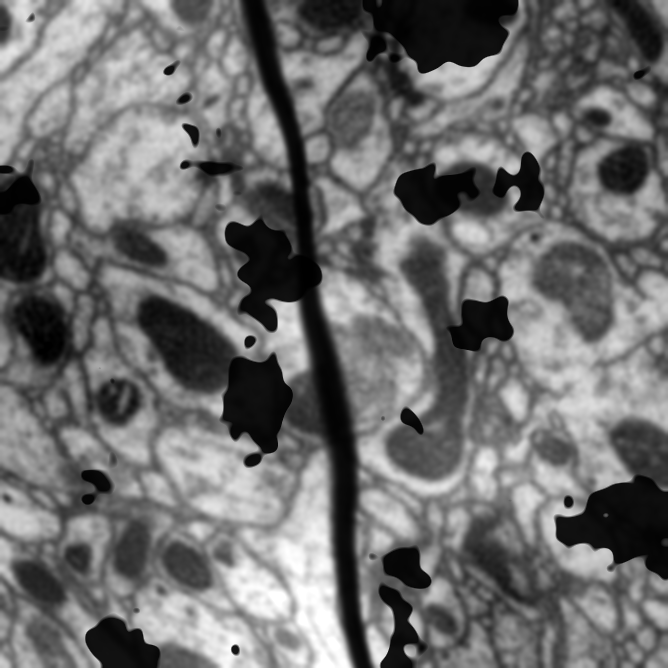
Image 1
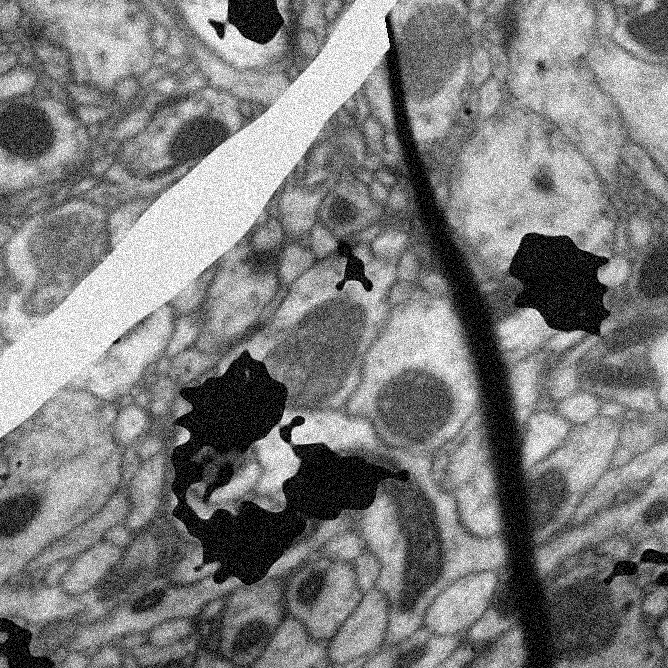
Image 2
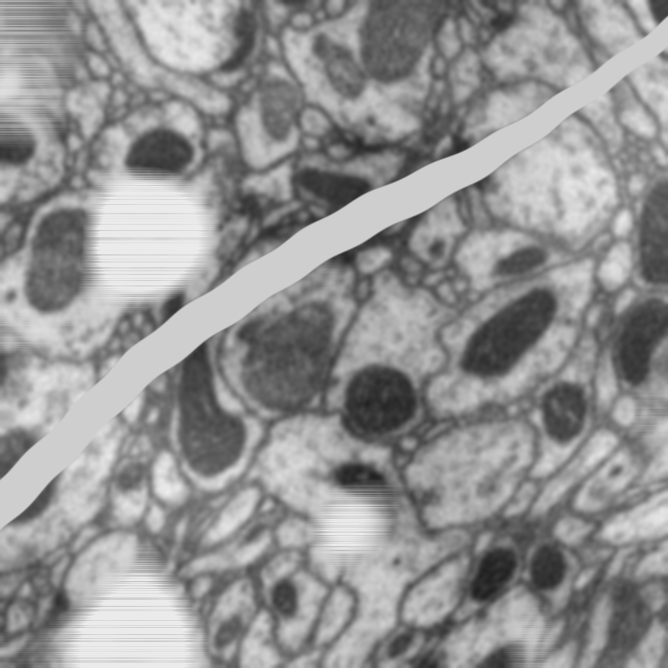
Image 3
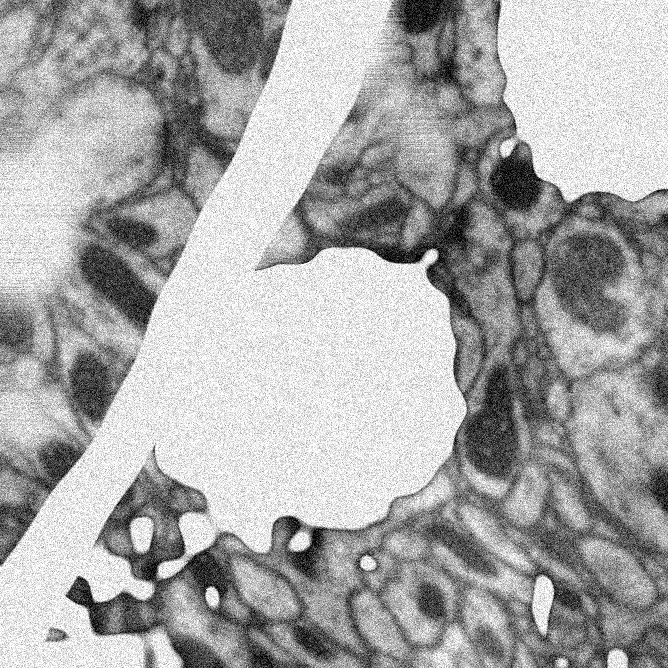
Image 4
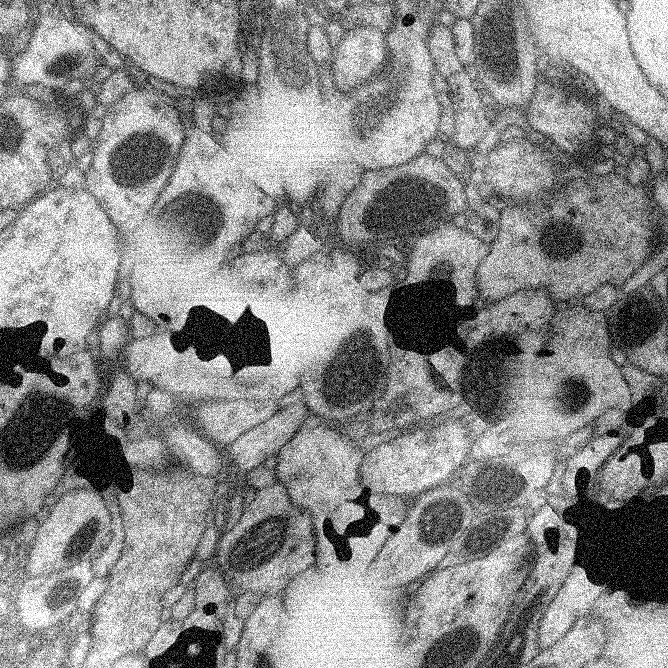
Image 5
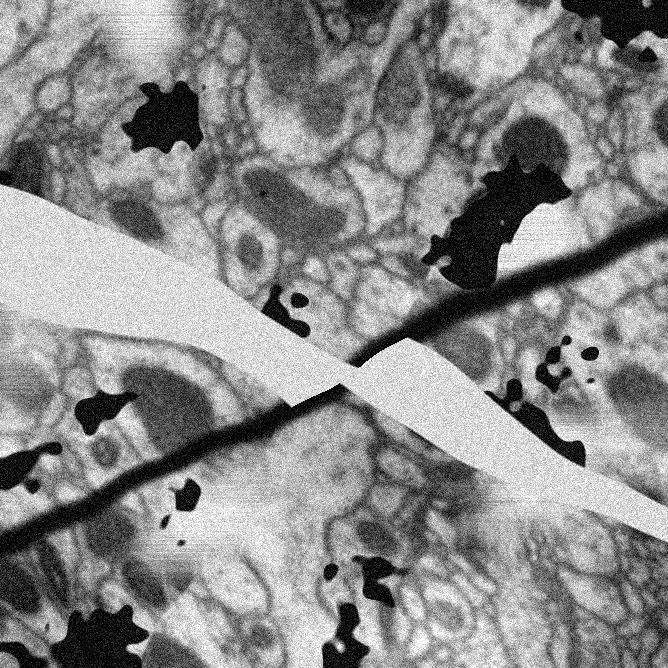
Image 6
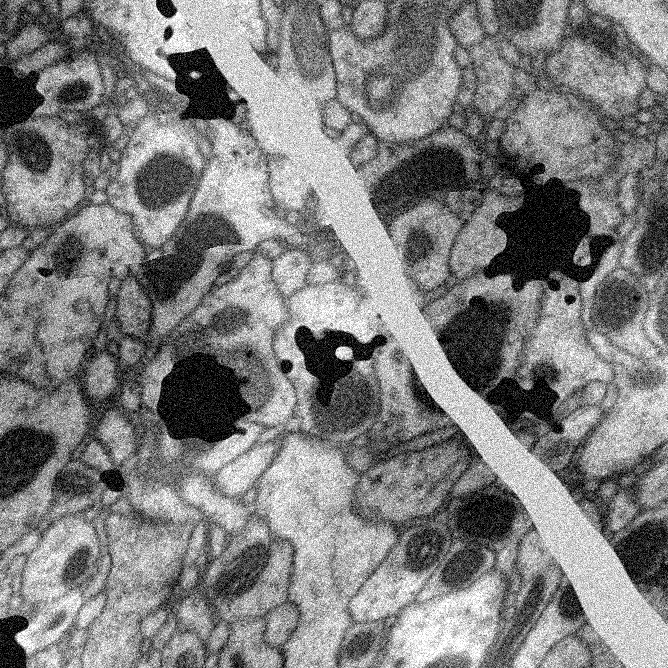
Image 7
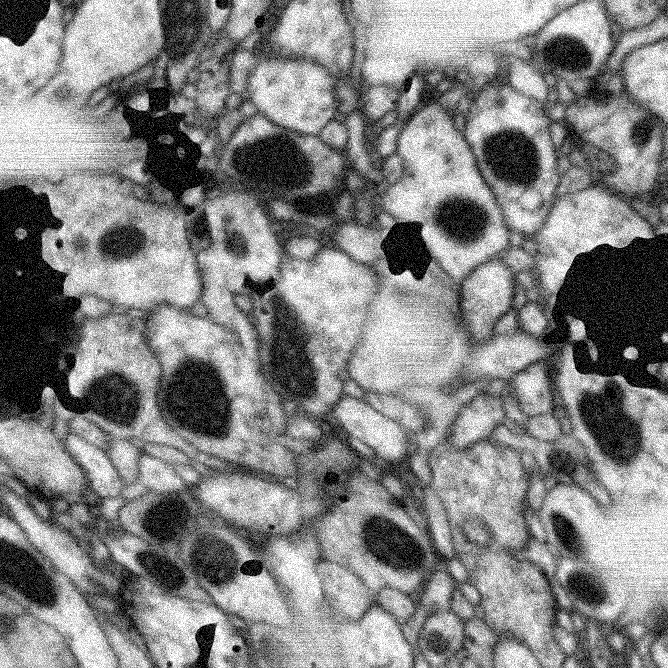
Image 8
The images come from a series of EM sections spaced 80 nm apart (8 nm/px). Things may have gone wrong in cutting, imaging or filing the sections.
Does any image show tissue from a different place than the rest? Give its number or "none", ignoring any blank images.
none

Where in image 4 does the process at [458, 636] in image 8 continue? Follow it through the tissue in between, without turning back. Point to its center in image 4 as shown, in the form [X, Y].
[485, 619]

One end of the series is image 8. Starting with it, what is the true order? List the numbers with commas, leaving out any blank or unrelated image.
8, 5, 7, 6, 1, 3, 4, 2

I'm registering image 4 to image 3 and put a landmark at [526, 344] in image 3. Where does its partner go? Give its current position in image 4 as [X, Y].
[118, 310]

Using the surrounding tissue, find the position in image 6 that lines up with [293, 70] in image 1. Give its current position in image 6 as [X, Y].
[344, 59]

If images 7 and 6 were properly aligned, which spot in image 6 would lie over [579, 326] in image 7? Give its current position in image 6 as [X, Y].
[63, 402]

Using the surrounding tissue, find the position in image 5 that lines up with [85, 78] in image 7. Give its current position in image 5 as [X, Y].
[62, 56]

